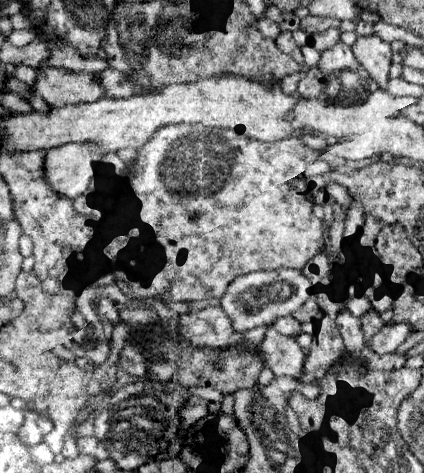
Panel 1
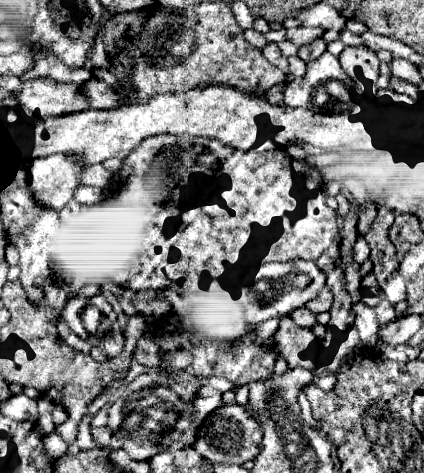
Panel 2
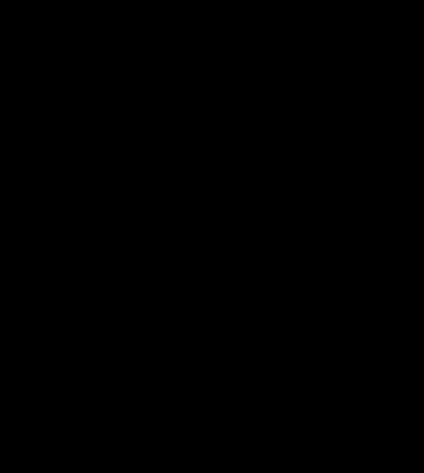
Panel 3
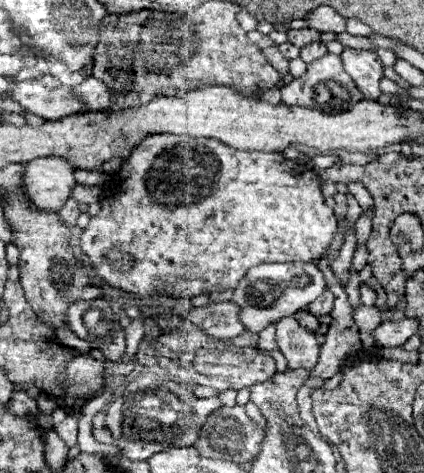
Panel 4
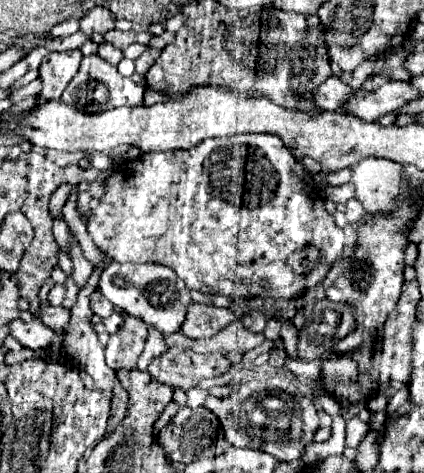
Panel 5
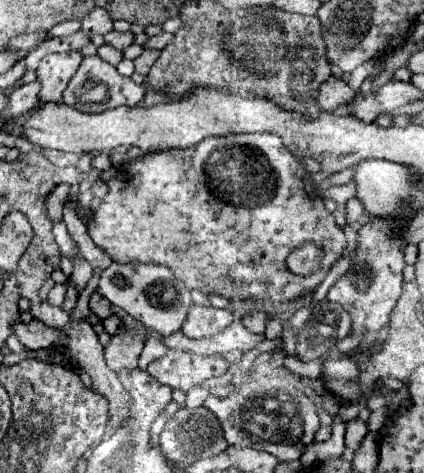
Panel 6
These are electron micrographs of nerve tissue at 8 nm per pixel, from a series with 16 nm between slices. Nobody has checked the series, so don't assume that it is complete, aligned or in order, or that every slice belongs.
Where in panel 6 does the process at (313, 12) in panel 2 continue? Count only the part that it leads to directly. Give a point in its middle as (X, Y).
(98, 23)

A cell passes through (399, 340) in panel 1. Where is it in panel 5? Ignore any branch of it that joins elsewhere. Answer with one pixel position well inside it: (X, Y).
(36, 336)

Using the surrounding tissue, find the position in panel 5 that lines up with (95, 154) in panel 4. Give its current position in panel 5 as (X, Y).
(328, 154)

